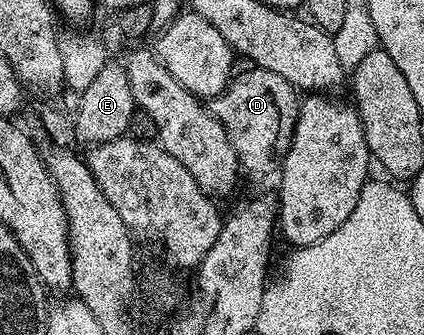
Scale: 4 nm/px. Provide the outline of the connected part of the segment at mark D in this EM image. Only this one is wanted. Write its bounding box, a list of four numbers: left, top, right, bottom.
[209,66,301,176]

